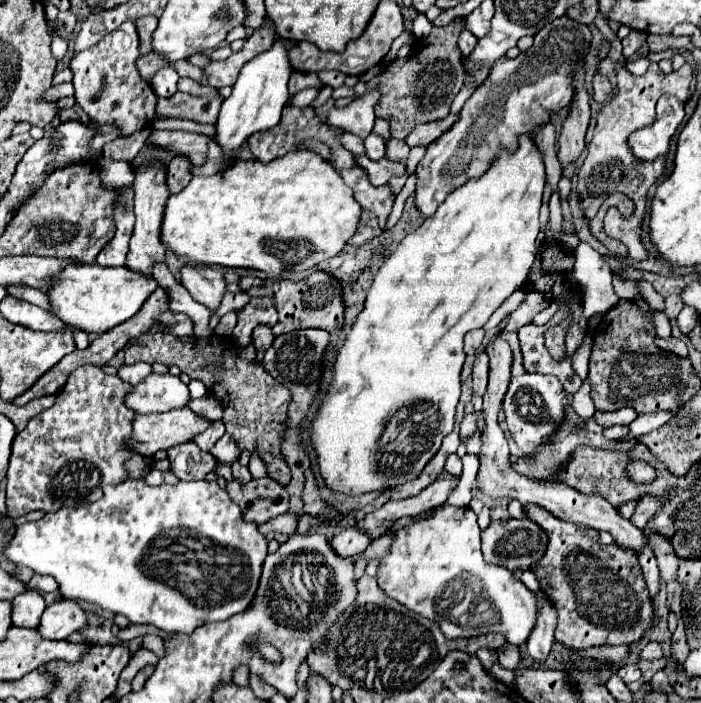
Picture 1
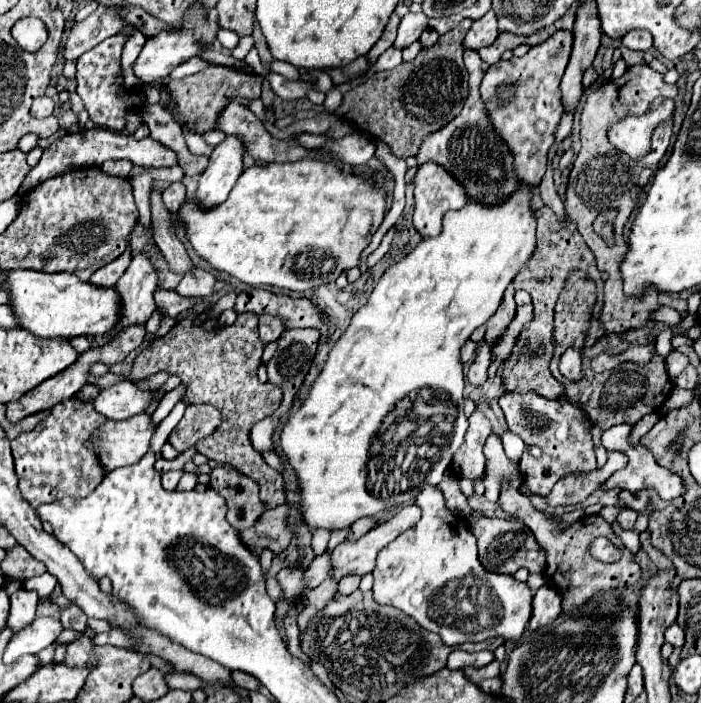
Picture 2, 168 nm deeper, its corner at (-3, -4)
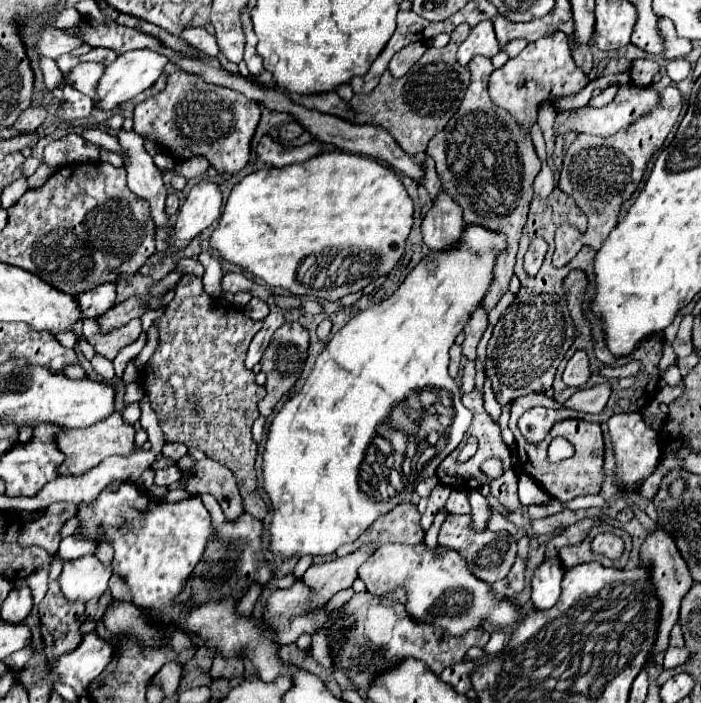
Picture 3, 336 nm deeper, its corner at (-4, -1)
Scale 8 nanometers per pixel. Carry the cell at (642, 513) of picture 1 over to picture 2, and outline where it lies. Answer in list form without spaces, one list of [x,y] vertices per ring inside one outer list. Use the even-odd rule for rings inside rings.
[[[623,508],[623,510],[619,512],[619,524],[621,524],[621,528],[623,528],[623,530],[631,530],[637,516],[639,516],[639,512],[635,512],[635,510],[631,510],[631,508]]]

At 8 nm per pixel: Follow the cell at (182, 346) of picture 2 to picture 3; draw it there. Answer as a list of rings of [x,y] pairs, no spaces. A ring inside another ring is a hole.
[[[184,275],[176,287],[176,295],[172,303],[166,307],[164,315],[154,321],[158,329],[158,349],[148,359],[144,369],[140,371],[140,383],[148,393],[150,405],[160,419],[160,427],[164,431],[166,443],[184,443],[186,447],[196,447],[206,453],[206,457],[226,465],[234,471],[244,513],[250,513],[256,519],[264,519],[266,505],[258,495],[256,487],[256,469],[254,459],[258,455],[256,441],[250,435],[252,423],[258,417],[258,401],[266,395],[264,387],[258,387],[254,381],[254,373],[244,367],[246,349],[252,337],[262,329],[262,321],[252,321],[244,311],[222,307],[222,301],[206,295],[202,287],[202,279],[196,275]]]

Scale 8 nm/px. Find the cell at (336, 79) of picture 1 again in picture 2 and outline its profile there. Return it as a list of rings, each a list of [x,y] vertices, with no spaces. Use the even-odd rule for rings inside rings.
[[[274,60],[270,63],[270,68],[287,80],[297,81],[299,80],[299,76],[301,76],[301,72],[295,66],[291,66],[291,64],[287,64],[284,61]]]

